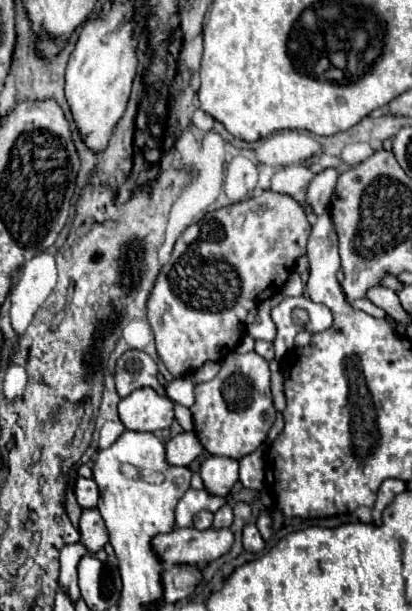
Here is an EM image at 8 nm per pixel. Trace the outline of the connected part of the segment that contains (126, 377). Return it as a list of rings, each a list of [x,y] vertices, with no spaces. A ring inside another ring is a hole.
[[[125,351],[117,361],[115,385],[119,397],[127,397],[135,389],[151,387],[161,397],[167,397],[165,387],[157,379],[157,363],[145,351]]]

